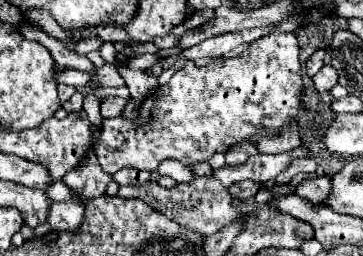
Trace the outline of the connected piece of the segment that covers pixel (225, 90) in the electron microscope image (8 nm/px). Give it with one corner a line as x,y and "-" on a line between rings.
272,32
268,36
262,36
258,40
254,40
248,50
244,50
240,56
236,58
216,58
212,60
210,64
206,66
194,66
194,62
188,62
180,72
176,72
168,84
160,86
152,96
148,96
140,106
138,106
138,116
136,118
124,118
124,116
116,116
116,118
110,118
110,120
104,120
102,122
102,134
98,136
96,144
94,144
94,150
96,150
96,156
98,156
98,162
102,166
104,172
108,174
116,174
118,170
122,168
136,168
136,170
148,170
148,172
154,172
158,170
160,162
162,160
168,160
168,158
174,158
178,162
182,162
184,166
194,166
198,162
208,162
216,152
222,152
226,154
226,150
236,144
236,142
242,142
242,140
248,140
250,136
254,136
254,130
260,128
260,126
266,126
270,130
270,136
276,136
282,132
284,124
292,118
292,116
298,116
298,114
304,114
304,110
300,110
300,98
302,98
302,76
300,76
300,62
298,62
298,42
296,42
296,36
294,34
284,34
284,32

